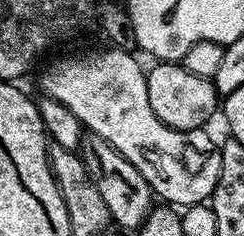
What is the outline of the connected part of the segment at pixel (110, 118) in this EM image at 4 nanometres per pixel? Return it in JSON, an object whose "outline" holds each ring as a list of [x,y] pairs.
{"outline":[[[106,49],[73,54],[51,63],[41,74],[40,93],[71,108],[88,133],[98,134],[111,148],[131,160],[162,203],[184,208],[212,199],[221,171],[218,143],[213,143],[212,136],[205,134],[204,129],[176,130],[163,124],[155,116],[155,108],[151,108],[143,66],[141,70],[130,51]]]}

